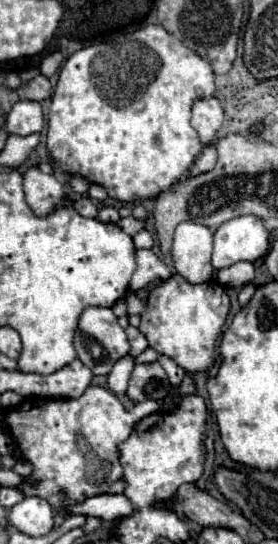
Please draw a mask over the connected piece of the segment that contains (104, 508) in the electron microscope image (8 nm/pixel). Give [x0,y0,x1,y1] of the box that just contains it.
[59,493,133,521]

